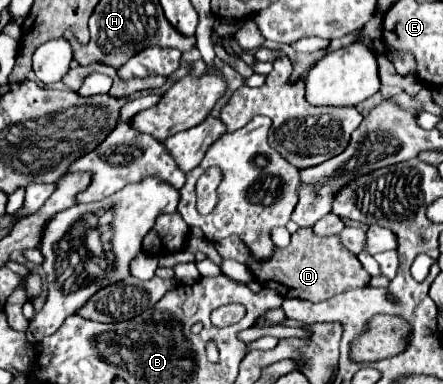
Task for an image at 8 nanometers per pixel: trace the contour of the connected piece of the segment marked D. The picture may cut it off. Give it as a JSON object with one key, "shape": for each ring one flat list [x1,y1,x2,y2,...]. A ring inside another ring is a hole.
{"shape":[[299,228,293,234,287,250,277,250,275,258,269,258,267,262,255,262,251,258,249,248,237,236,217,242,215,248,223,258,231,258,231,260,245,264,261,286,275,290,281,298,299,298,299,300,309,300,309,302,321,302,335,294,341,294,345,290,363,288,371,280,371,276,365,272,365,268,361,266,357,256,351,254,341,244,339,236,317,236,317,234,313,234,313,228]]}

